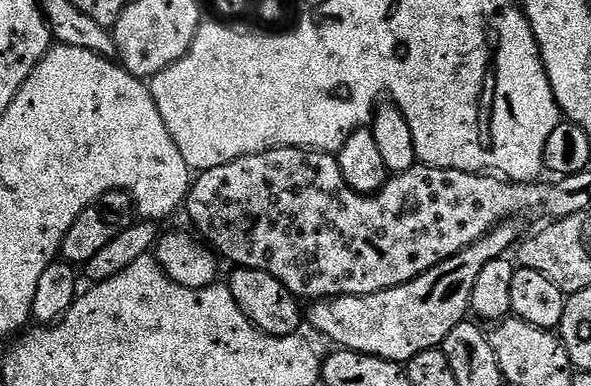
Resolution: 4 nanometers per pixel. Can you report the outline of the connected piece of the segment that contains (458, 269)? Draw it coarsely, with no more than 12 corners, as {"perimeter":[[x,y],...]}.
{"perimeter":[[499,223],[404,285],[311,302],[335,348],[405,365],[467,318]]}

